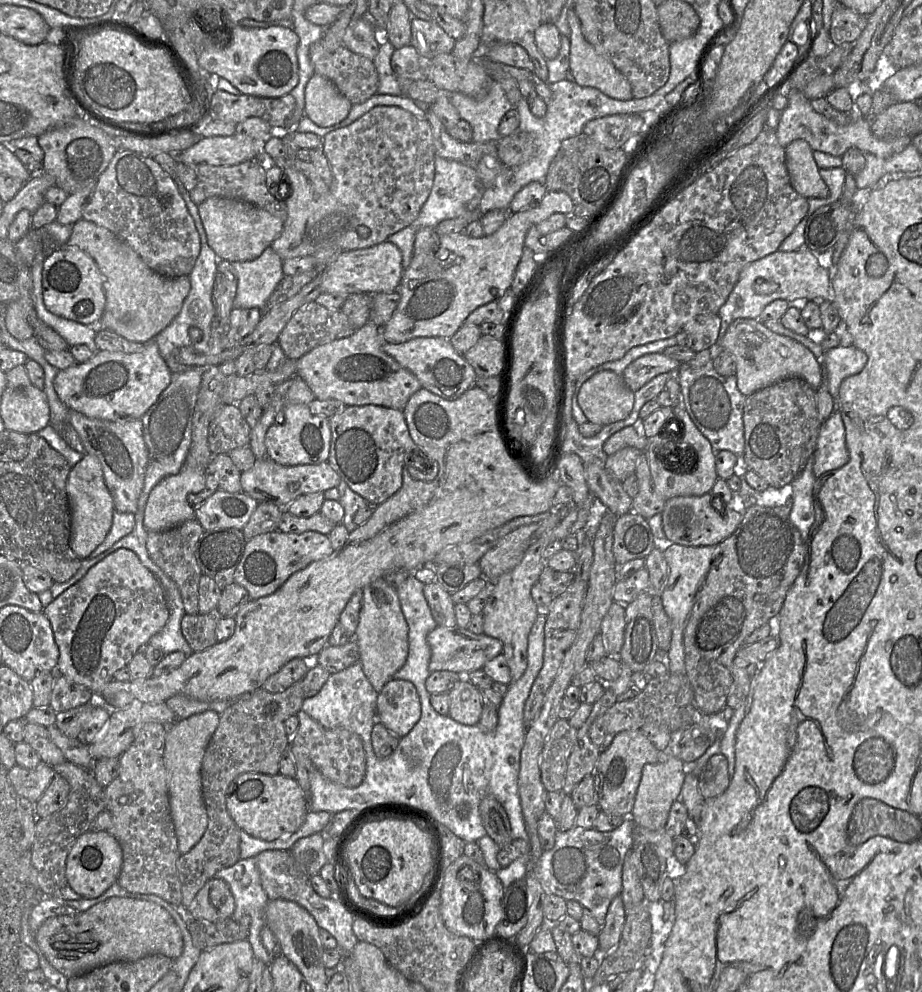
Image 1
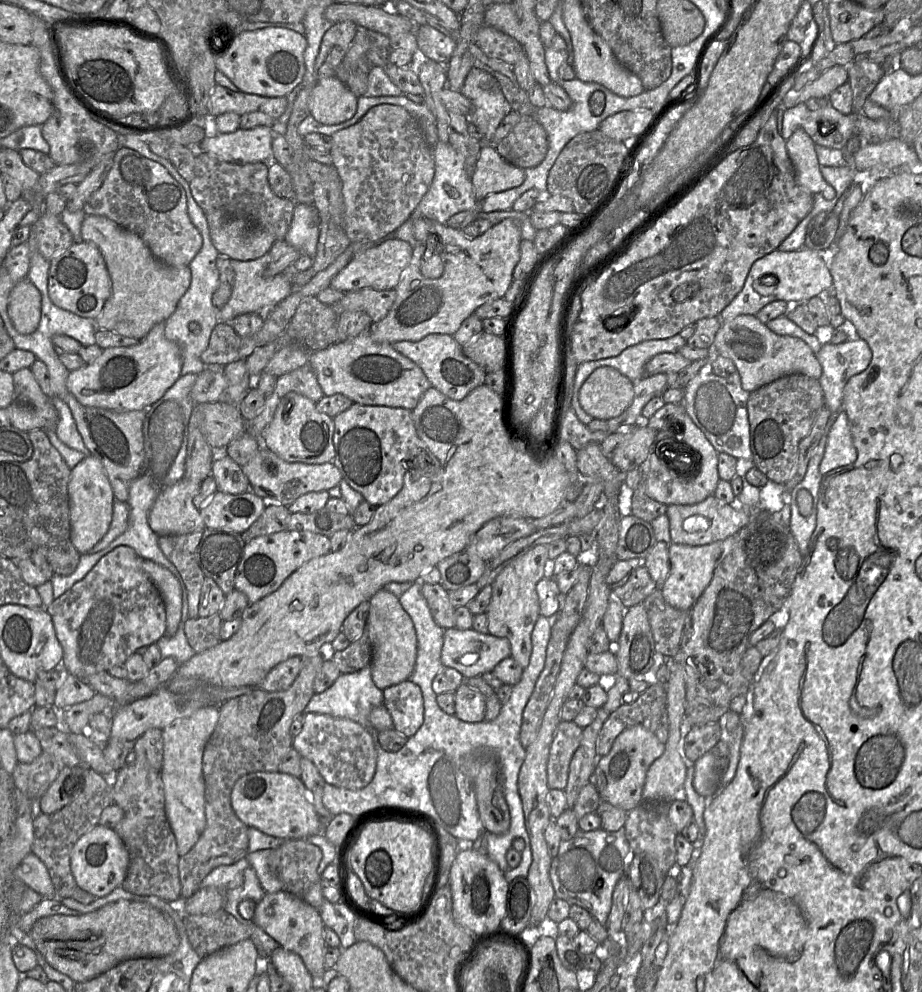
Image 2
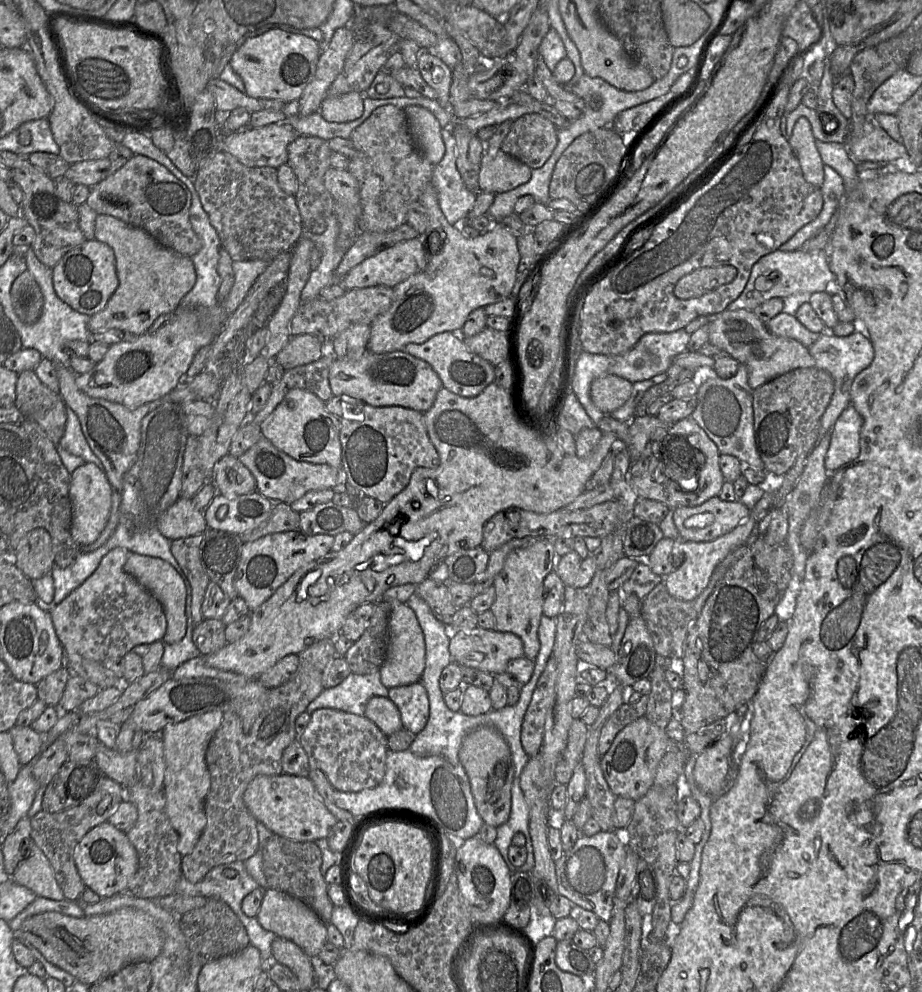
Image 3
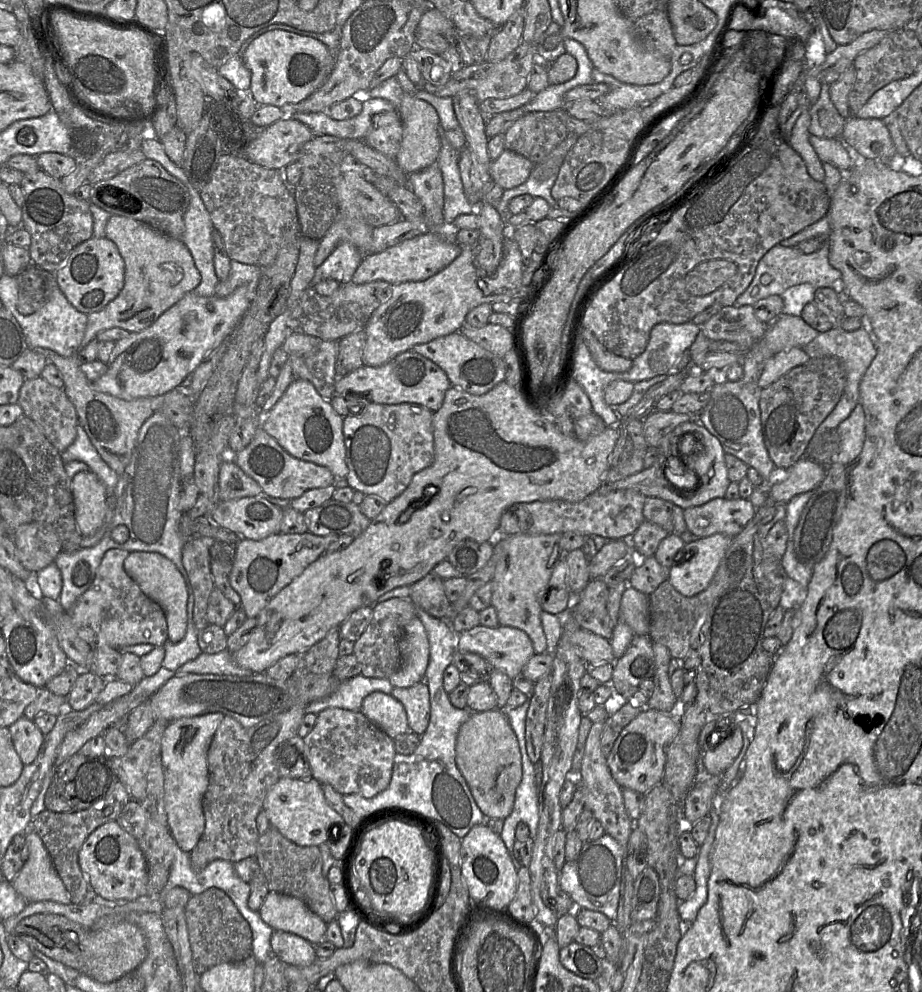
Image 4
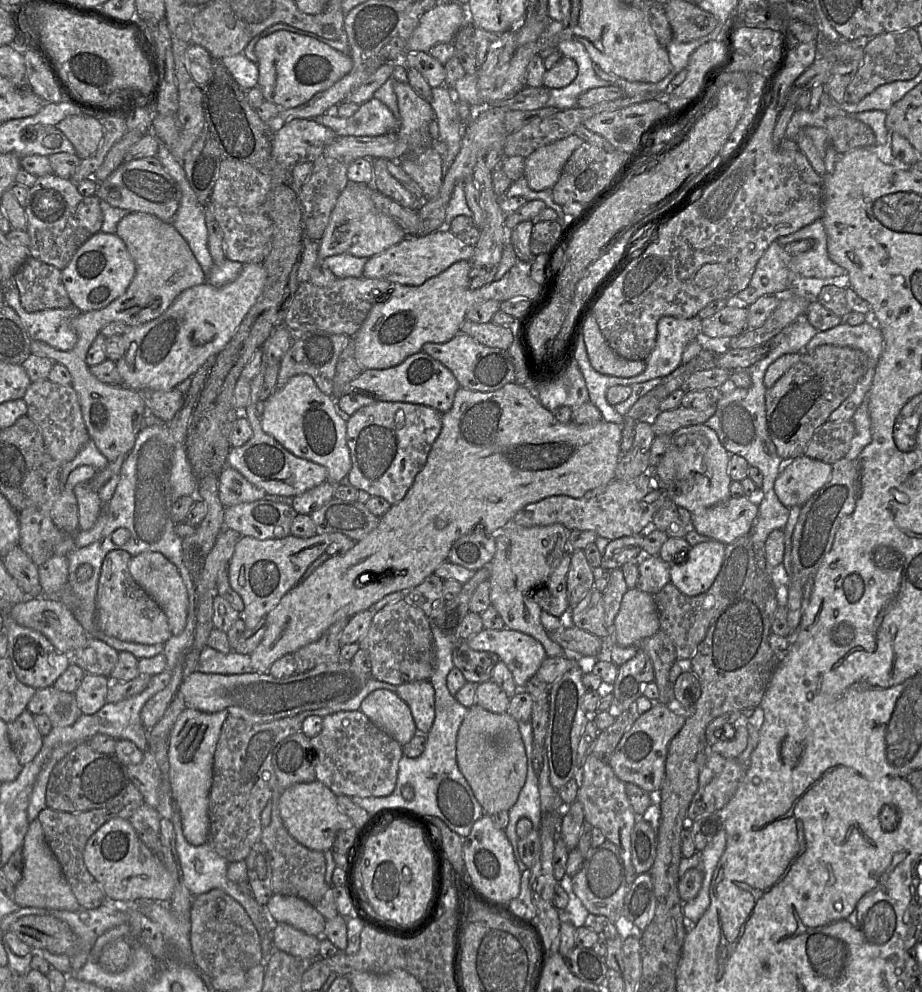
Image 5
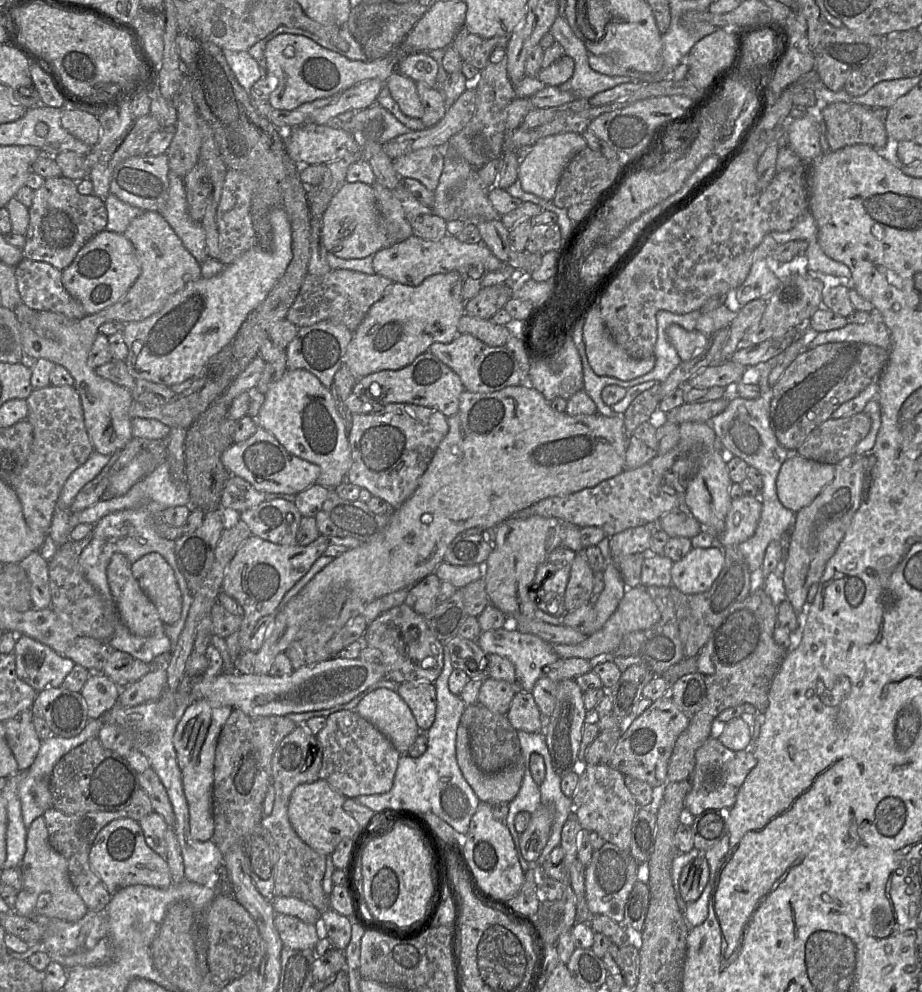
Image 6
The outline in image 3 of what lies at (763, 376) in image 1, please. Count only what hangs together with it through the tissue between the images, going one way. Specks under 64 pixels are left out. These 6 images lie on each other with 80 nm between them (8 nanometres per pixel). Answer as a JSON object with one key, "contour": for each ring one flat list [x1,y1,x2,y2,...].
{"contour":[[725,309,714,316,708,325,709,343,746,367,748,384,753,390,797,368,816,366,807,347,797,340,773,335,753,311]]}

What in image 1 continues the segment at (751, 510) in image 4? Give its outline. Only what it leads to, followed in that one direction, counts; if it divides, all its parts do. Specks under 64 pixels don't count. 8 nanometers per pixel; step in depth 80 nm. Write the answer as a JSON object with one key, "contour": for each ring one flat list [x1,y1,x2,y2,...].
{"contour":[[705,493,701,496,677,496,665,501,662,515,662,526,666,539,684,546,713,546,731,536,740,525,743,514,727,507,723,503,723,511,712,506,713,495]]}

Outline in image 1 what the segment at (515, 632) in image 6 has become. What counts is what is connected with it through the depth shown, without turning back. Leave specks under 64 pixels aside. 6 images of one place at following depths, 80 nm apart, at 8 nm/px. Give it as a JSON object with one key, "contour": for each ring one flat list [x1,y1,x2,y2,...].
{"contour":[[437,626,427,635,427,643,431,650,431,657,429,662,430,672,437,671,451,671,460,675,467,675,470,672,481,670,483,666,502,654,502,643,493,637,485,634,474,634,468,629,446,628,444,626]]}

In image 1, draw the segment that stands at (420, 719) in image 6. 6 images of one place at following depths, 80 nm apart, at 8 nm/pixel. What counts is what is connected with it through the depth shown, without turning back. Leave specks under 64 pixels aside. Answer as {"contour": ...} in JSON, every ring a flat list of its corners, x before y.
{"contour":[[392,679,378,694,377,719,399,738,408,735,419,722,421,710,417,689,409,681]]}

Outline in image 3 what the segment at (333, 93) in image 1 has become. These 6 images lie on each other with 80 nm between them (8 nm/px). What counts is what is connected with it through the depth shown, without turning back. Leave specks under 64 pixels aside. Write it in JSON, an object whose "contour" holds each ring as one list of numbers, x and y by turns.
{"contour":[[349,92,339,96,327,96,318,111,328,122,344,123,355,120,363,113,362,94]]}

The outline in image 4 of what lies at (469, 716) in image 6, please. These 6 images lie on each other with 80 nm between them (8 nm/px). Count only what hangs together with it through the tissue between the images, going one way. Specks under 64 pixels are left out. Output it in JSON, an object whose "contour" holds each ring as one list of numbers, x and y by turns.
{"contour":[[504,710,475,712,461,725,456,739,456,764,482,813,488,818,506,819,522,779,522,757]]}

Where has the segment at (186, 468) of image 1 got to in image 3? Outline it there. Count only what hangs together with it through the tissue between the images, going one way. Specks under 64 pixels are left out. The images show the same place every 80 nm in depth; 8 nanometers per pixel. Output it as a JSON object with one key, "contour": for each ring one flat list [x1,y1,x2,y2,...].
{"contour":[[179,497,157,520,160,533,173,541,203,534,208,526,203,511,197,509,193,499]]}

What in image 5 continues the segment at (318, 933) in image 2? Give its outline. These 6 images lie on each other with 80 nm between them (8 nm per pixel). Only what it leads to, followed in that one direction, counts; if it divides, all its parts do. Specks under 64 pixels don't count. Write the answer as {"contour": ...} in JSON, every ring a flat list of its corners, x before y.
{"contour":[[273,894,265,910,274,923,286,923,316,937,323,935,326,919,301,898]]}

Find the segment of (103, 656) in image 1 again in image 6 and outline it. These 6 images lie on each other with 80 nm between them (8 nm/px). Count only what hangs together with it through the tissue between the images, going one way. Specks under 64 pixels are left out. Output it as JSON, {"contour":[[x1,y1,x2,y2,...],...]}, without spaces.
{"contour":[[124,554,112,555,107,567,107,579,121,622,135,635,161,637,165,623,134,577]]}

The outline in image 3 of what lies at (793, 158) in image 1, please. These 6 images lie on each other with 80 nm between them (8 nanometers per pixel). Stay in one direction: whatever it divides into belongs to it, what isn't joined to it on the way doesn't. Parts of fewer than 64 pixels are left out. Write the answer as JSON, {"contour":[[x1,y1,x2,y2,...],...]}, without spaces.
{"contour":[[807,118,797,120,788,142,800,163,804,179,821,188,824,182,824,164,815,146,815,138]]}

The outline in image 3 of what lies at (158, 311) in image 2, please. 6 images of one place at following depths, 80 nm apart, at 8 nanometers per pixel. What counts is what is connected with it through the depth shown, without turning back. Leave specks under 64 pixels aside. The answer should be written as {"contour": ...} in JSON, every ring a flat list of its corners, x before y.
{"contour":[[98,214,94,235,96,240,113,249,119,285,106,307,90,317,88,328,92,334,119,329,142,335,159,316,174,311,195,285,196,271,191,257,164,247,143,229,113,216]]}

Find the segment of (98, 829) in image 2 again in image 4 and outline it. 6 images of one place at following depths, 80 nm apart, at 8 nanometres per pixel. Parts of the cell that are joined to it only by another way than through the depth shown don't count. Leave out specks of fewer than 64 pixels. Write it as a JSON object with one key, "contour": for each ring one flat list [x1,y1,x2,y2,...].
{"contour":[[116,821,103,824,87,837,79,850,78,862,95,893,103,899,127,902,146,896,145,857,137,839,123,830]]}

